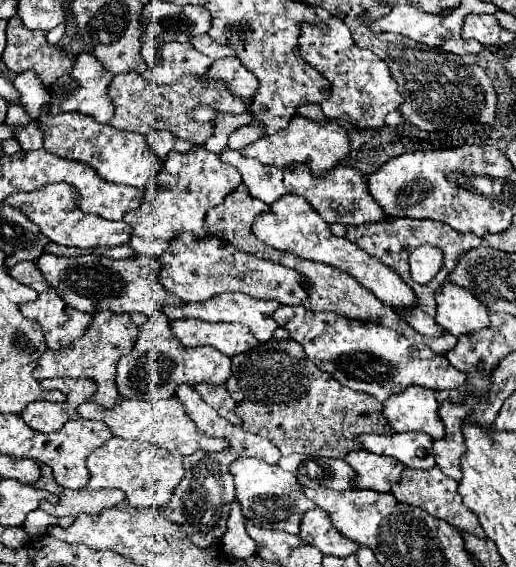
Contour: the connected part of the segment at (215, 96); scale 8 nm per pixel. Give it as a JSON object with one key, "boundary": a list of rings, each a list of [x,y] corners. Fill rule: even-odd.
{"boundary":[[[136,71],[116,75],[108,87],[108,95],[114,105],[114,117],[110,121],[112,127],[144,135],[148,135],[148,131],[154,129],[166,129],[172,135],[186,139],[194,145],[202,145],[212,135],[214,121],[212,123],[194,121],[192,117],[188,117],[188,111],[192,111],[192,107],[198,107],[200,103],[210,103],[210,107],[216,107],[218,113],[228,111],[236,115],[240,111],[248,111],[248,107],[252,105],[252,99],[244,101],[236,99],[236,95],[228,95],[224,83],[210,83],[208,87],[204,87],[204,83],[200,83],[198,77],[184,77],[180,79],[180,83],[172,83],[172,87],[156,87],[156,83],[148,83],[142,75],[136,75]],[[164,101],[168,101],[168,107],[162,107]]]}

